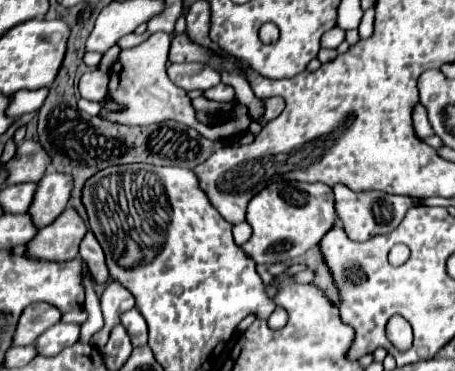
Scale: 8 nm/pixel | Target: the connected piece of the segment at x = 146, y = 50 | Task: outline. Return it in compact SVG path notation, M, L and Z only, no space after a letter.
M163 31L149 35L147 41L133 49L123 49L113 63L109 71L109 89L105 101L113 101L119 105L117 111L111 111L105 107L105 101L101 101L101 119L109 119L113 123L125 123L127 127L145 127L161 121L177 121L185 123L187 127L197 129L201 135L205 135L211 141L217 139L227 139L249 129L252 119L249 115L237 116L231 121L225 121L221 125L209 125L205 127L203 123L197 123L197 111L191 105L191 99L187 91L181 91L171 79L167 77L165 63L167 63L167 53L169 53L169 41L171 37Z

